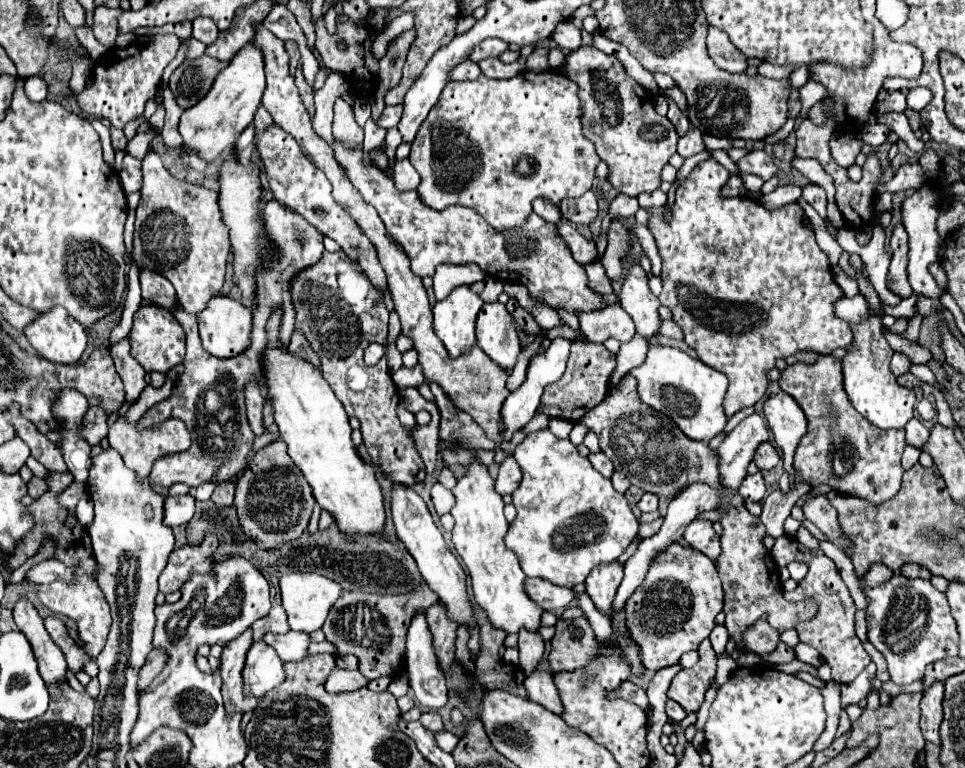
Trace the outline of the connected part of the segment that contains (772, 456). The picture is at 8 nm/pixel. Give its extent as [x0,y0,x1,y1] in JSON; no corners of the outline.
[755,442,781,470]

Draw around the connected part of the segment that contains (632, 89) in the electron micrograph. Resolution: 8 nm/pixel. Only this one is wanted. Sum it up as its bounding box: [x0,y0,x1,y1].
[561,46,679,196]

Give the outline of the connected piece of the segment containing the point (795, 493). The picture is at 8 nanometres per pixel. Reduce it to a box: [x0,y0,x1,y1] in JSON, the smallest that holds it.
[761,486,811,538]

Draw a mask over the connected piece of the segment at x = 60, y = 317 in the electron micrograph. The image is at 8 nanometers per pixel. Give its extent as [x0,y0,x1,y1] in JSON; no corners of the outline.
[23,306,87,364]

